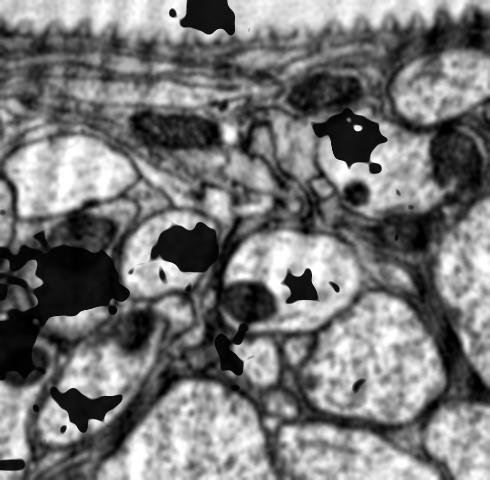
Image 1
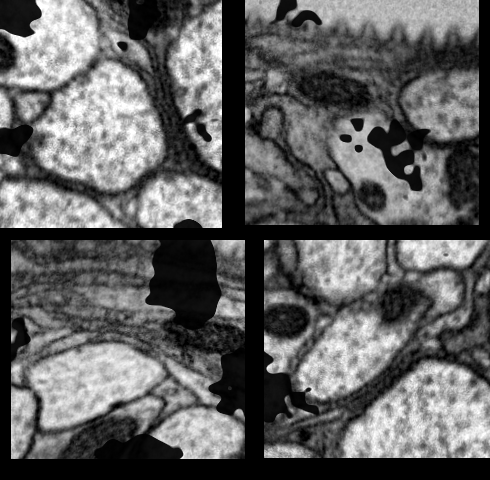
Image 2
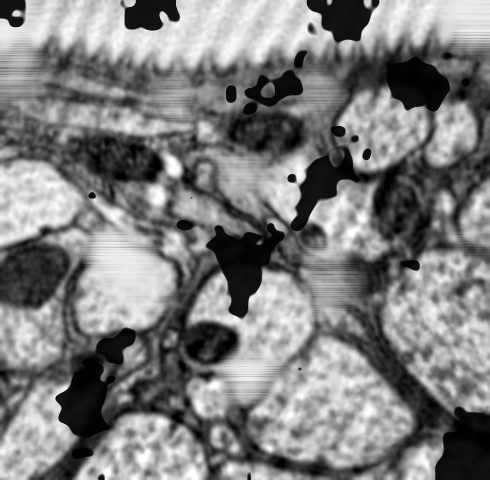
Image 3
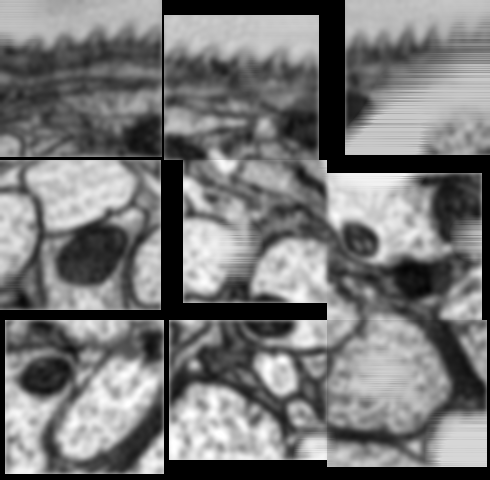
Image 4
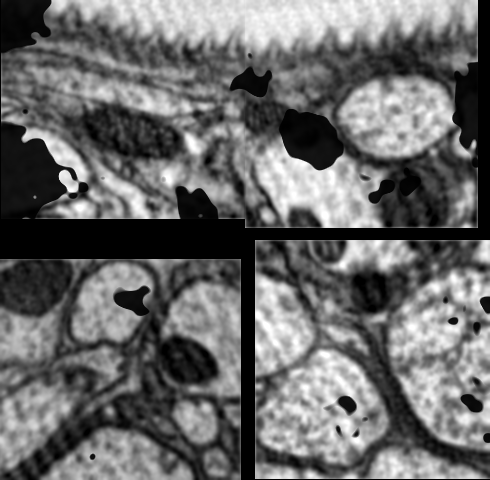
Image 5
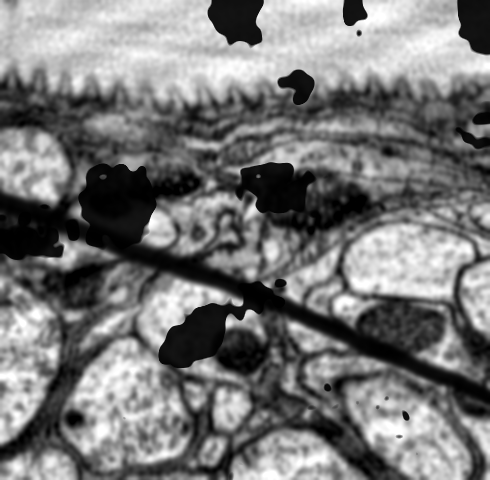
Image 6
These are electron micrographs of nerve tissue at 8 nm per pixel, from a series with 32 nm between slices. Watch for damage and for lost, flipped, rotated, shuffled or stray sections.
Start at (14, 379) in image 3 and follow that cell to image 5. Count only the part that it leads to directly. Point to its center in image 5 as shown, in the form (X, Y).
(12, 377)

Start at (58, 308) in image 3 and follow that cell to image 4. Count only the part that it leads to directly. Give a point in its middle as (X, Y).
(82, 273)

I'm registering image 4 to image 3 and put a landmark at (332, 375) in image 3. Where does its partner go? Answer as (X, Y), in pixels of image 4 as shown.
(392, 348)

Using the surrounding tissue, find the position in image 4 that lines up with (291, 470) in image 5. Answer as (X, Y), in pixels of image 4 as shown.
(355, 444)

